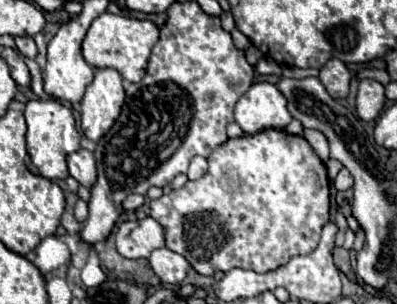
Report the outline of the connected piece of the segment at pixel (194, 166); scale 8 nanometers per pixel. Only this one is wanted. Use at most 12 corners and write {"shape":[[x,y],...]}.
{"shape":[[194,157],[188,167],[188,179],[200,179],[208,163],[204,157]]}

